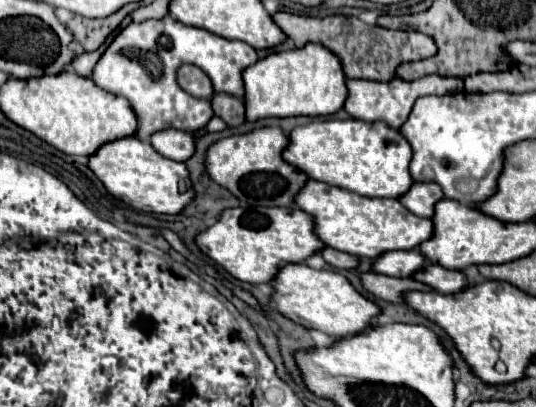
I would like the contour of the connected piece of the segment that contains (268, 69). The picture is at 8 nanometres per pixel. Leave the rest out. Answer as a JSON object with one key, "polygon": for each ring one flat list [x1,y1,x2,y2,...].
{"polygon":[[322,44,274,52,244,70,246,120,286,116,328,116,338,112,348,96,340,58]]}

